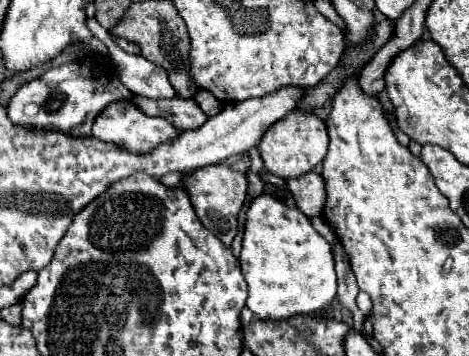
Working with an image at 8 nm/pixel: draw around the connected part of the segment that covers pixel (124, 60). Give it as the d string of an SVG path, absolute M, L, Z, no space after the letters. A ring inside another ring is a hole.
M87 18L87 28L93 32L93 36L97 36L99 40L103 40L109 48L111 60L119 72L121 82L137 96L145 96L145 98L175 98L177 92L171 86L165 70L153 62L149 62L143 56L133 56L123 52L111 38L109 32L95 20L95 18Z

